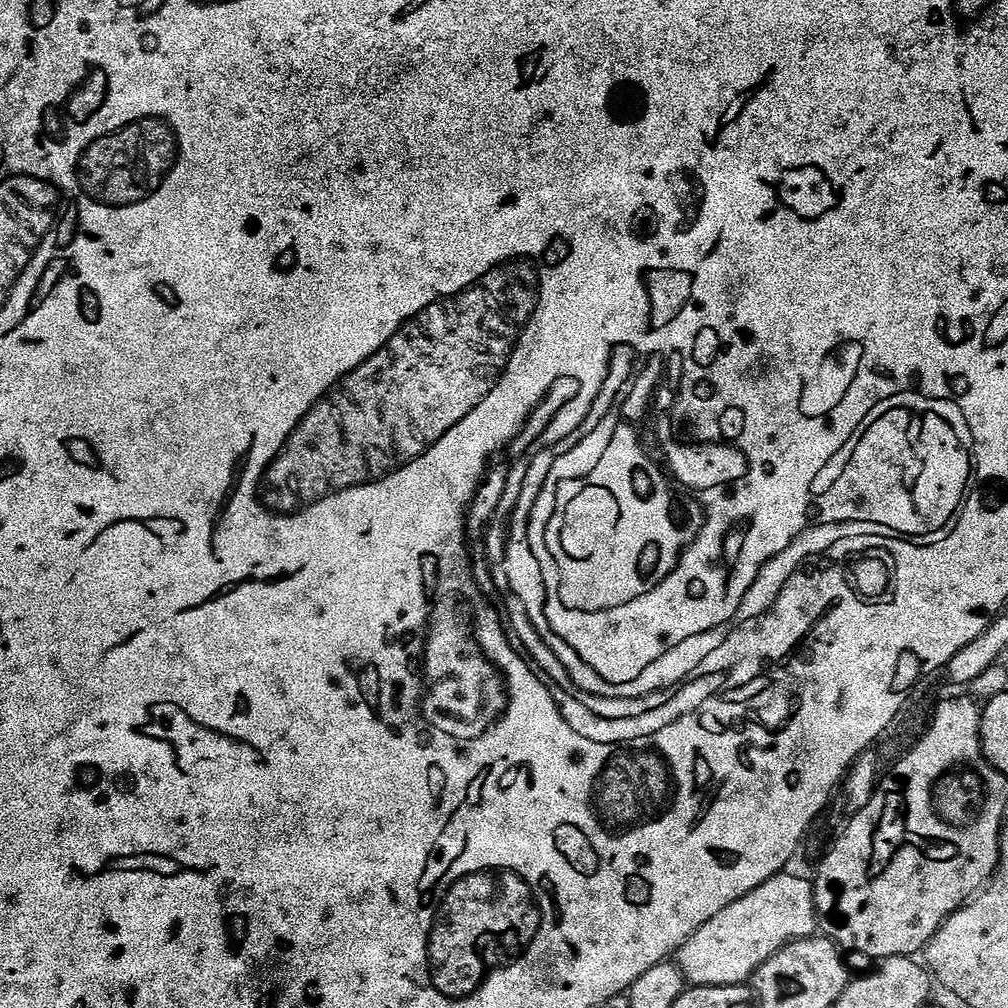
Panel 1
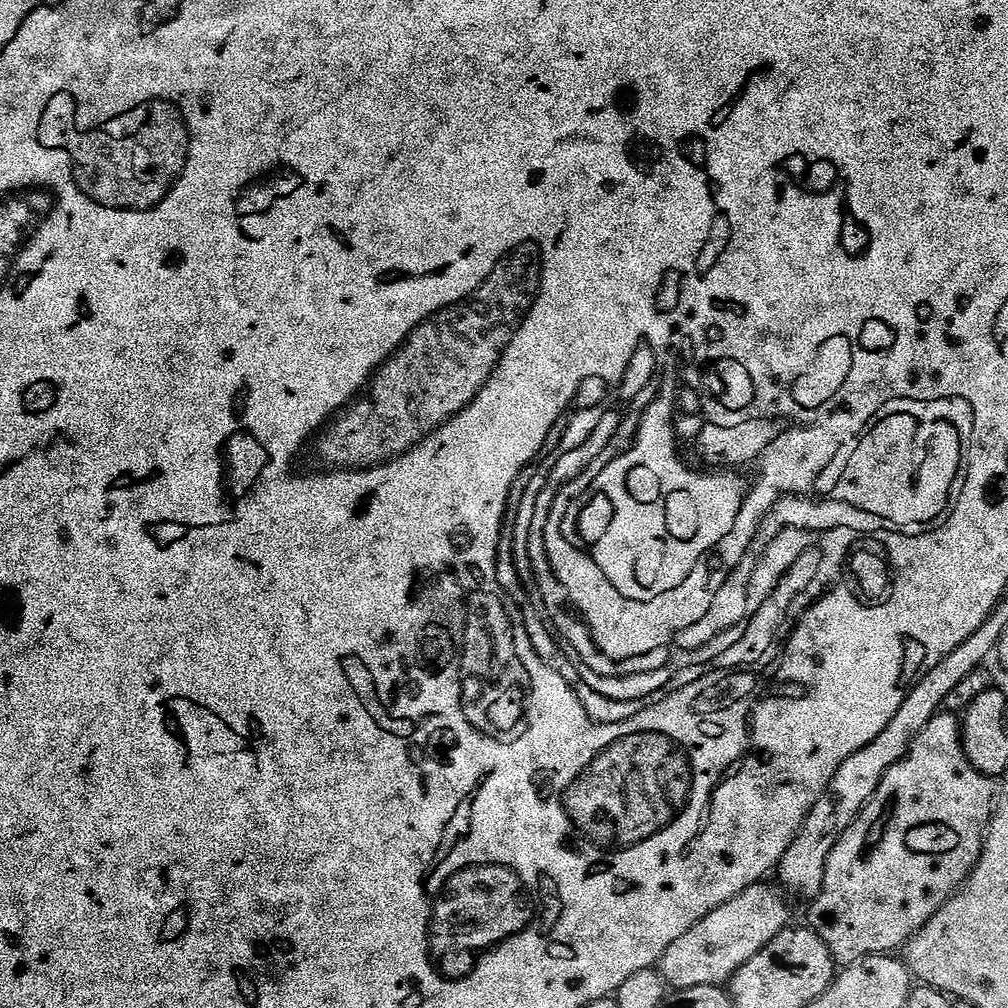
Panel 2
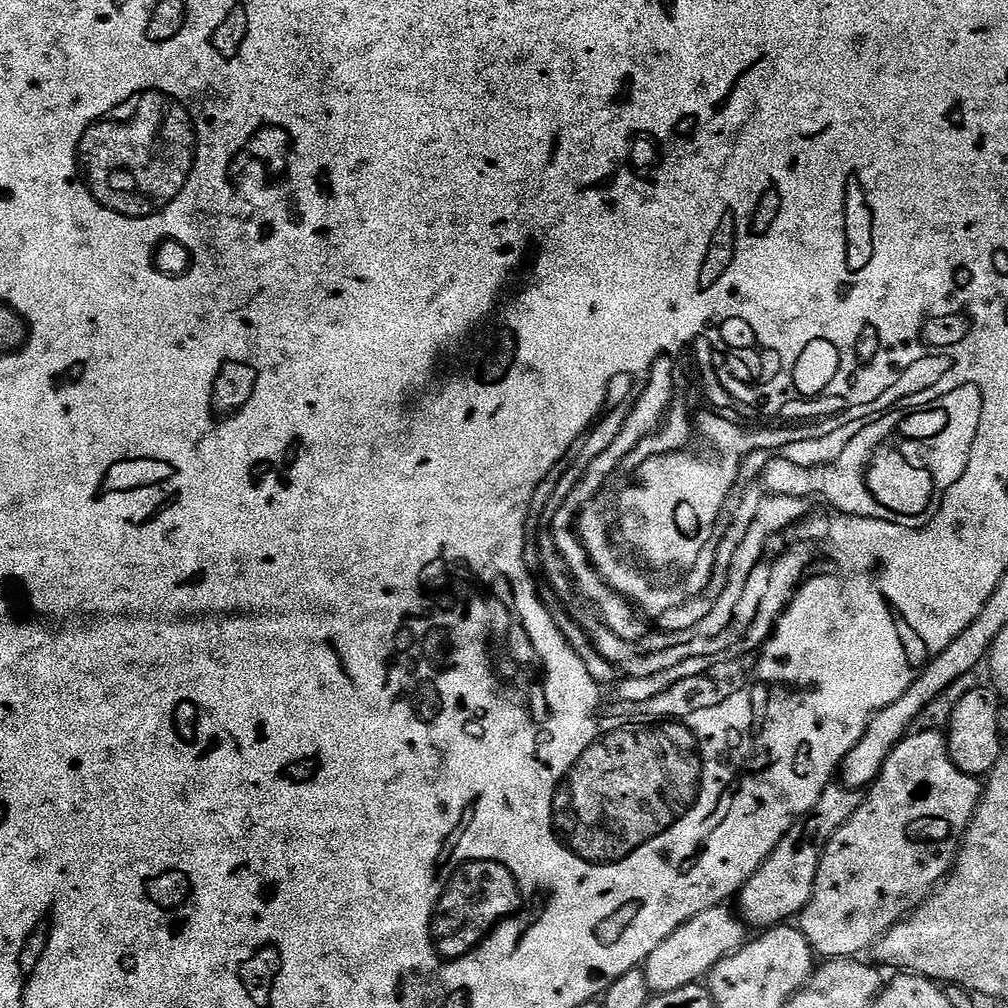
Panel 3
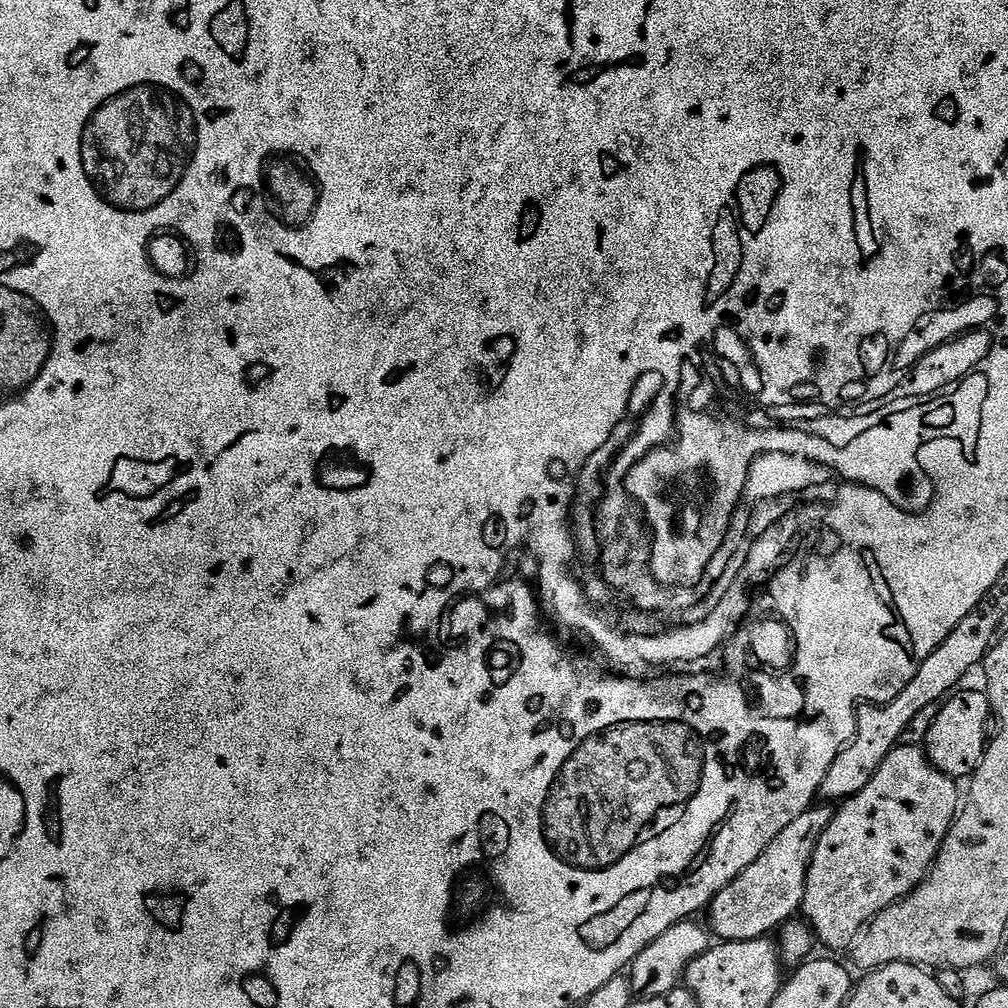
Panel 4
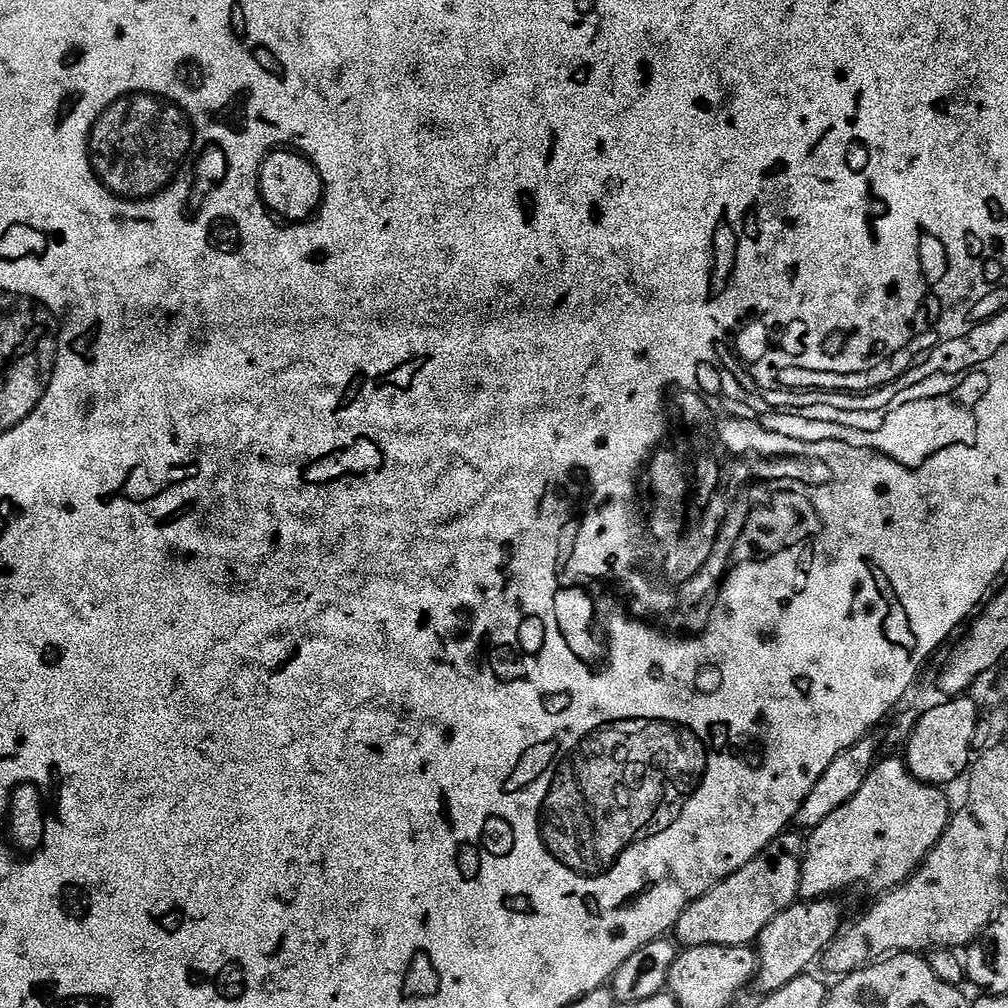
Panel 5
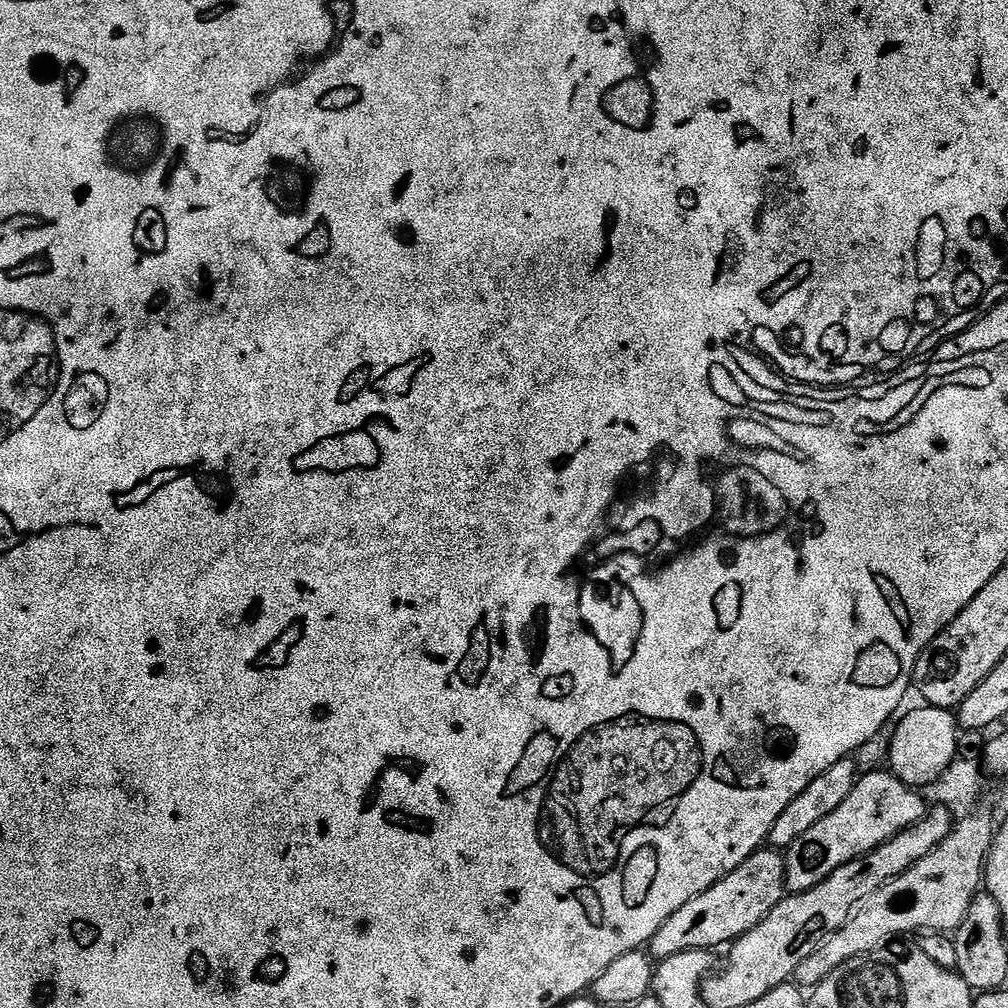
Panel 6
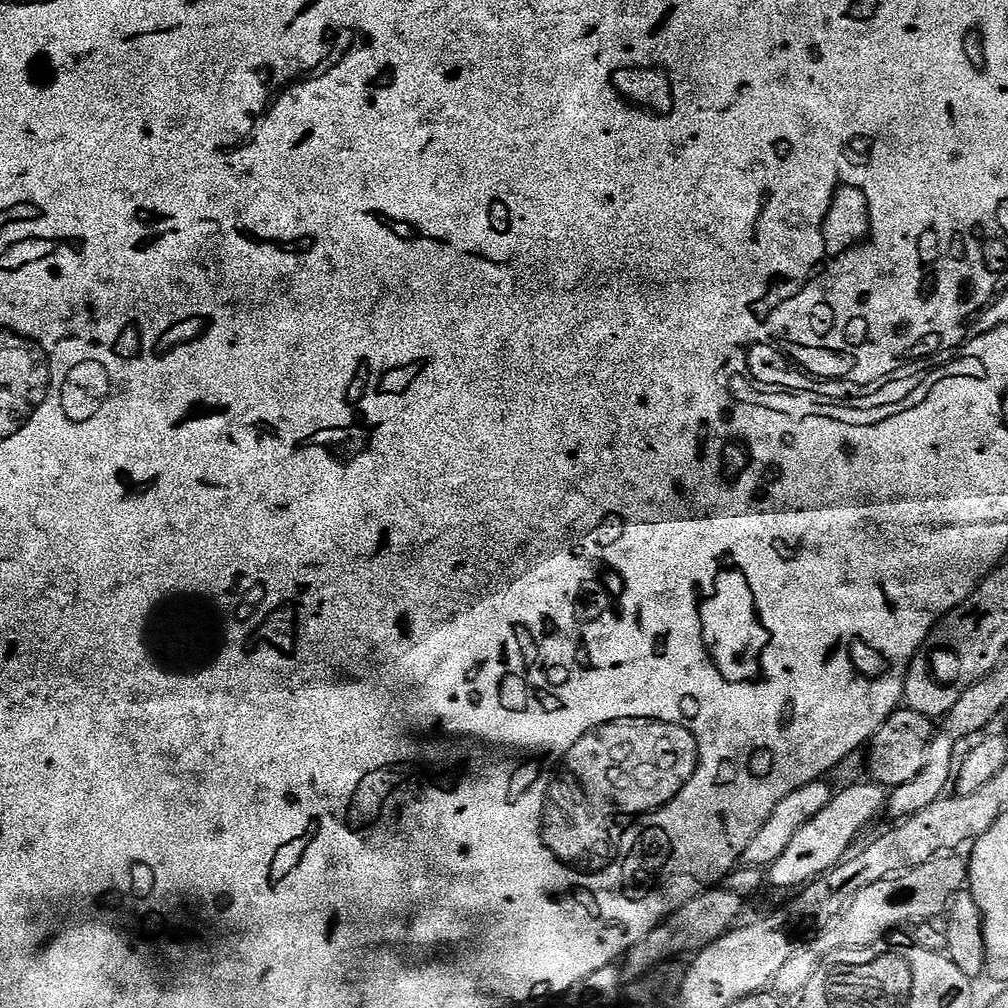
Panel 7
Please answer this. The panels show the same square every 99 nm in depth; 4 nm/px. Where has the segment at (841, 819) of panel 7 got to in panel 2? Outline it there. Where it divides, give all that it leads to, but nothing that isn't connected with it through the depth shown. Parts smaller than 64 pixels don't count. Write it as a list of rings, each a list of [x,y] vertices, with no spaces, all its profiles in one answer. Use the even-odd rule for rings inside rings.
[[[945,710],[934,718],[930,718],[930,722],[922,730],[922,734],[918,734],[918,738],[914,738],[908,755],[900,759],[894,766],[890,766],[890,770],[886,770],[874,798],[870,798],[870,802],[864,807],[859,818],[849,826],[846,834],[842,834],[842,838],[834,846],[834,850],[830,850],[830,858],[826,862],[826,878],[822,882],[822,890],[815,900],[811,901],[809,908],[812,909],[808,912],[809,921],[807,920],[807,923],[812,931],[818,934],[818,938],[822,938],[822,942],[826,942],[832,959],[836,961],[837,965],[847,966],[867,956],[892,954],[903,949],[904,945],[908,943],[908,939],[915,936],[918,930],[922,930],[922,926],[926,926],[926,922],[930,922],[930,918],[934,918],[934,914],[938,914],[940,907],[947,904],[964,887],[964,881],[976,869],[976,864],[984,849],[984,835],[988,832],[988,823],[992,820],[992,810],[997,795],[998,792],[993,781],[978,770],[974,770],[974,766],[966,758],[961,721],[953,713]]]

